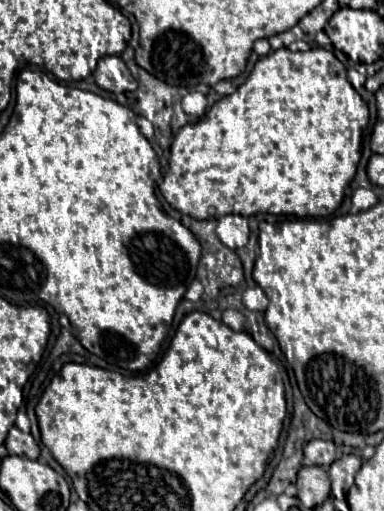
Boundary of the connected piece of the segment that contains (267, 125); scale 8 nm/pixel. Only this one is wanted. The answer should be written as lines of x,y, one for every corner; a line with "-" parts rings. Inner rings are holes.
282,47
274,53
258,59
258,63
254,65
254,71
246,79
246,83
240,85
236,89
236,93
216,101
212,105
212,109
204,115
202,121
188,123
178,131
178,135
174,137
174,143
170,147
170,169
160,183
160,193
176,211
186,213
194,219
210,219
210,217
218,219
226,213
240,213
244,217
250,217
254,213
274,213
274,215
292,218
328,217
340,207
340,203
344,199
344,191
350,185
350,181
354,179
356,165
361,158
362,131
366,125
368,125
368,107
362,101
362,97
356,93
356,89
350,85
350,81
346,77
346,67
334,57
332,51
318,47
318,49
310,49
306,53
292,53
286,47
-
222,185
226,185
230,195
236,195
236,193
242,193
242,195
234,197
234,201
226,201
224,195
218,191

